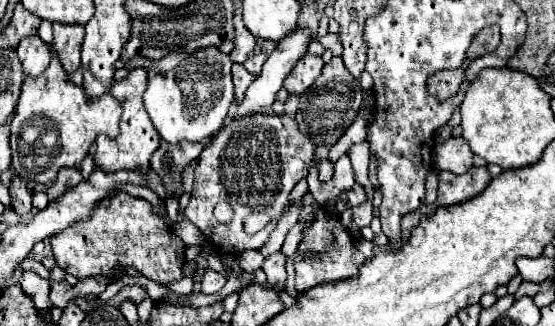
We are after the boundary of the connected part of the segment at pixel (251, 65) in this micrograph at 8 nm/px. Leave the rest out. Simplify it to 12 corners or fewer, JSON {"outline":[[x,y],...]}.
{"outline":[[263,53],[249,57],[243,65],[249,73],[259,75],[265,63]]}

